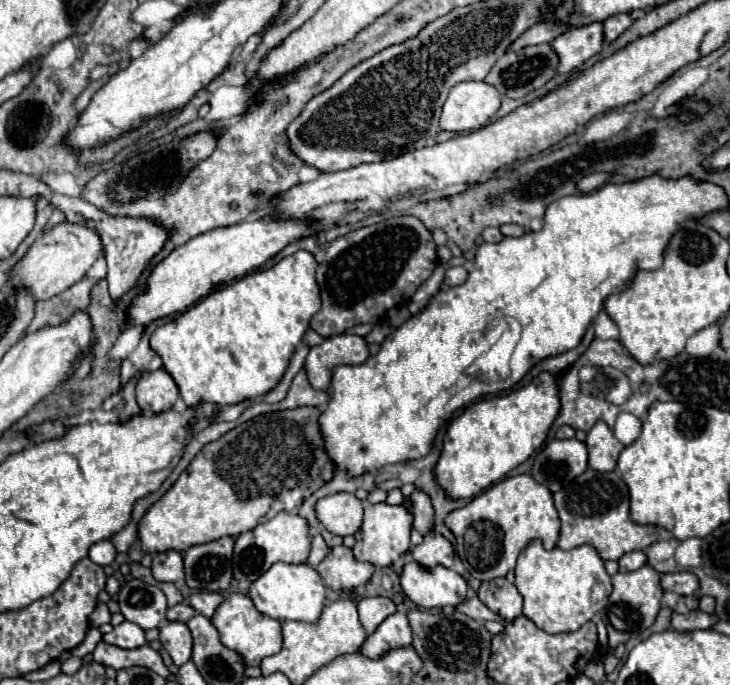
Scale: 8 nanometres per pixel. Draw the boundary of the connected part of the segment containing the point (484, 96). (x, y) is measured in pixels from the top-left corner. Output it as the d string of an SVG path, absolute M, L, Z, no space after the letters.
M460 82L442 106L440 128L452 132L468 132L486 126L500 108L500 92L486 82Z

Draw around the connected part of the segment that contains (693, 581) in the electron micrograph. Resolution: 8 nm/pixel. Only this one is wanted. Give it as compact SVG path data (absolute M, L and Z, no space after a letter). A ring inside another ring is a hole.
M676 572L662 576L664 592L676 592L682 596L692 596L700 588L700 580L692 572Z

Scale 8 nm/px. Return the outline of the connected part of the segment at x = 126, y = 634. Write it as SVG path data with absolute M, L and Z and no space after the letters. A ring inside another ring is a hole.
M124 620L118 626L114 626L114 630L108 632L108 634L104 634L102 640L106 644L118 646L118 648L138 648L138 646L144 646L146 644L144 630L138 624L128 622L128 620Z

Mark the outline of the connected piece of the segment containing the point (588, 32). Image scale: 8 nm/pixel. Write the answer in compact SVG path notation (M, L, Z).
M586 24L586 28L572 28L560 34L552 48L560 56L558 72L566 74L586 62L590 56L602 50L604 42L604 26L602 24Z

